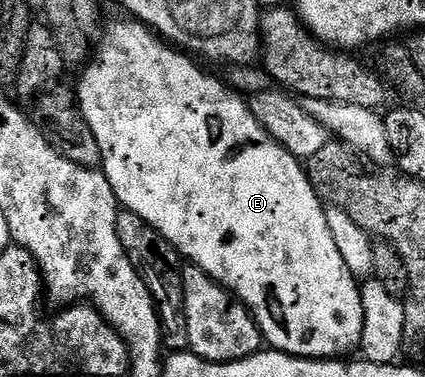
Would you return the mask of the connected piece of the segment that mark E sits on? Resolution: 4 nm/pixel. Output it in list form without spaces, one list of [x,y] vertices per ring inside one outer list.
[[[136,18],[124,19],[115,21],[113,25],[110,23],[104,29],[96,45],[95,55],[80,73],[81,89],[77,92],[78,97],[76,96],[82,115],[94,131],[94,138],[101,151],[103,171],[115,190],[118,205],[139,214],[139,218],[146,220],[162,238],[168,240],[184,259],[186,256],[190,265],[206,272],[210,280],[220,284],[222,288],[228,288],[252,312],[253,319],[261,327],[264,343],[270,349],[285,352],[288,356],[300,356],[302,361],[332,360],[344,357],[344,352],[349,352],[352,348],[356,349],[361,342],[365,318],[359,280],[347,266],[343,254],[339,254],[339,246],[333,237],[330,213],[316,197],[304,163],[286,145],[284,148],[279,141],[273,140],[277,138],[257,121],[242,93],[230,87],[224,79],[221,81],[208,76],[195,61],[188,60],[183,53],[168,48],[149,29],[152,27],[148,23]]]

